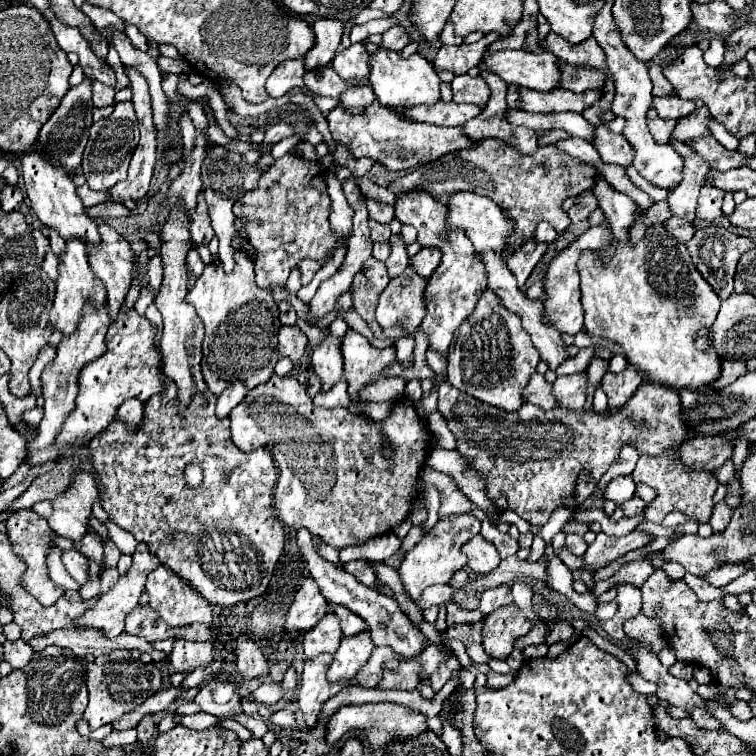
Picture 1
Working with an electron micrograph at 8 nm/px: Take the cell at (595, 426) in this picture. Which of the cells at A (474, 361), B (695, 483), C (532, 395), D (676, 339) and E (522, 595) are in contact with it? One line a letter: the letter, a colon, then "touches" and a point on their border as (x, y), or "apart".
A: touches (482, 402)
B: touches (659, 454)
C: touches (539, 407)
D: touches (663, 385)
E: apart

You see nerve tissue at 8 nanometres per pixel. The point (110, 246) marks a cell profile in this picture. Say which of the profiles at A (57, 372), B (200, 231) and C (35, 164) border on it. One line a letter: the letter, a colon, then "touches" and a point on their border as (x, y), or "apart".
A: touches (108, 311)
B: apart
C: touches (99, 236)

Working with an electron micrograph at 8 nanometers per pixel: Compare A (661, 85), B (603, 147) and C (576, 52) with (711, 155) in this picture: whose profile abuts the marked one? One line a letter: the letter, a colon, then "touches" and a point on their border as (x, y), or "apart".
A: apart
B: apart
C: apart

